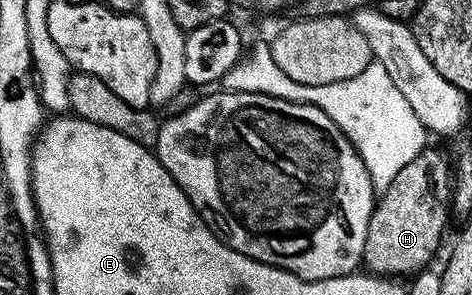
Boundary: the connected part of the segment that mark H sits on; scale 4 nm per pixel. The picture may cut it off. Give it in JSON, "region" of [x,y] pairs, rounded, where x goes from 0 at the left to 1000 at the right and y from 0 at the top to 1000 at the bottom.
{"region":[[[900,498],[841,586],[801,671],[775,786],[771,902],[792,936],[831,946],[900,912],[919,871],[958,719],[962,583],[953,542]]]}

